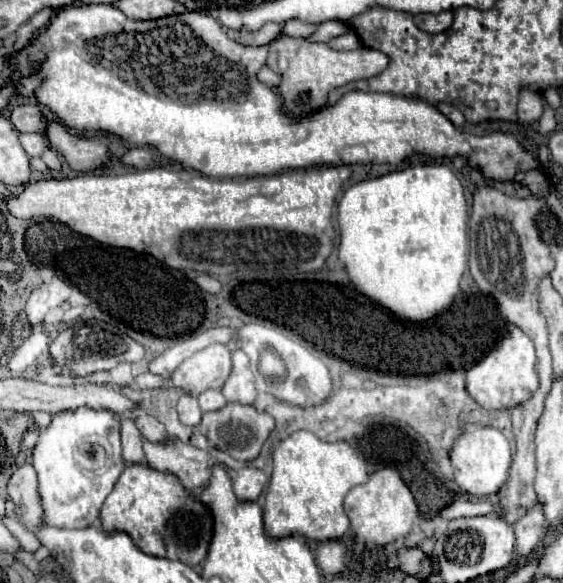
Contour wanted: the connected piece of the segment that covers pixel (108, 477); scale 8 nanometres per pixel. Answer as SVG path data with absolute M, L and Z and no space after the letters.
M89 407L57 413L51 425L41 431L33 451L43 523L59 529L91 527L99 519L103 501L125 469L117 417L111 411L93 411Z

